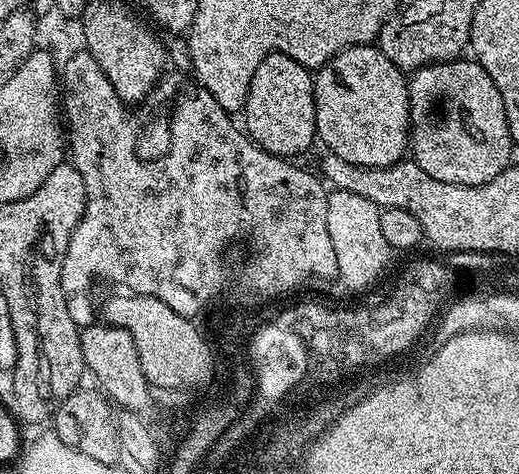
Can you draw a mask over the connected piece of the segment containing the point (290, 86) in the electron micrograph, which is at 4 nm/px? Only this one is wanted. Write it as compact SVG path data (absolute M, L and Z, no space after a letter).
M268 54L263 61L259 64L259 68L255 68L255 72L251 76L251 88L247 92L247 100L245 101L245 108L243 111L243 117L245 117L245 122L243 121L243 129L250 138L253 139L257 145L264 148L268 154L273 154L277 158L283 158L286 160L296 159L296 154L301 154L305 149L308 148L312 142L315 142L317 138L317 125L315 124L315 100L313 99L313 80L314 75L308 70L303 64L299 64L295 60L291 60L291 56L286 54Z

